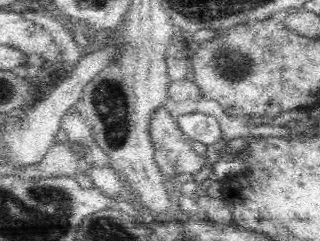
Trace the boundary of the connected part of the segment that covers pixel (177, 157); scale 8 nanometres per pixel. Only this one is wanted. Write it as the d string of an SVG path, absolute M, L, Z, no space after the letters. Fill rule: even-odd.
M160 106L150 120L150 139L155 149L155 160L165 178L181 174L196 175L205 160L198 155L187 136L165 106Z

